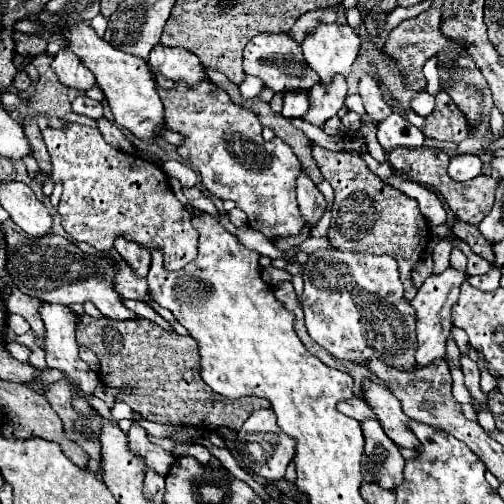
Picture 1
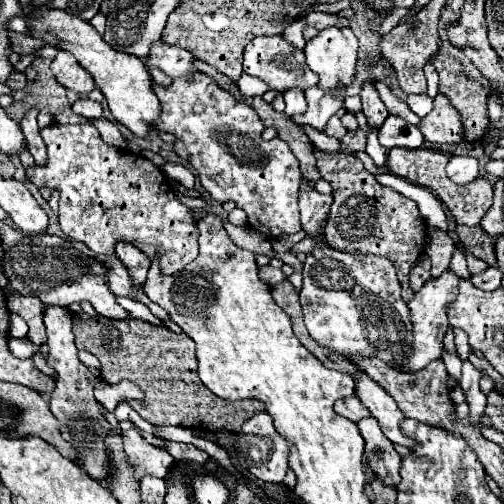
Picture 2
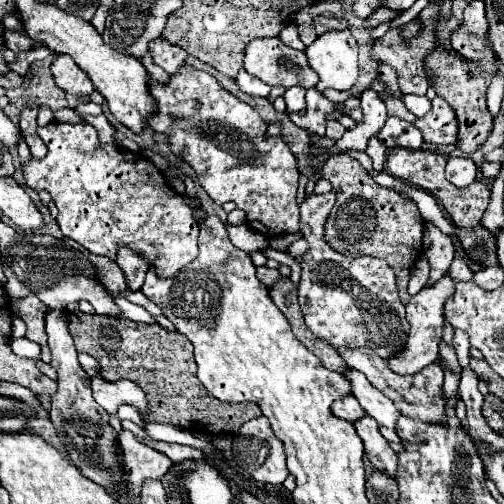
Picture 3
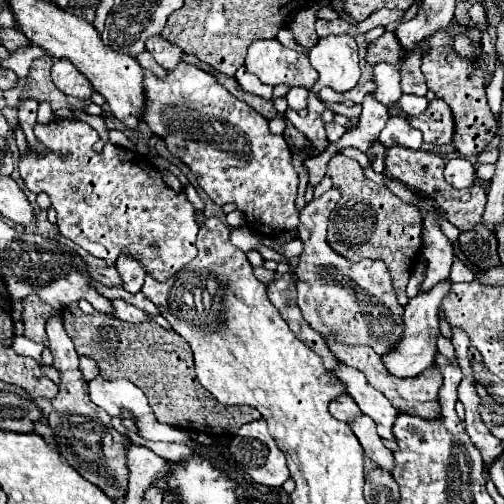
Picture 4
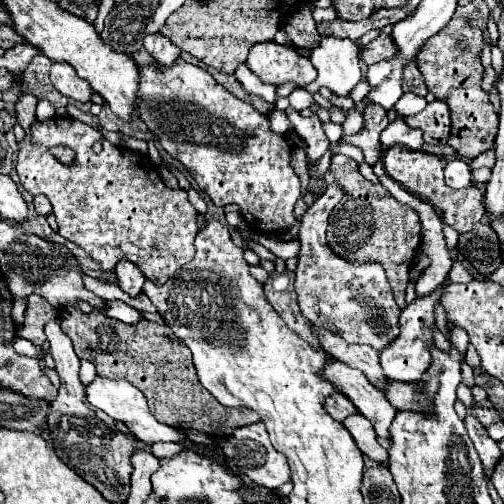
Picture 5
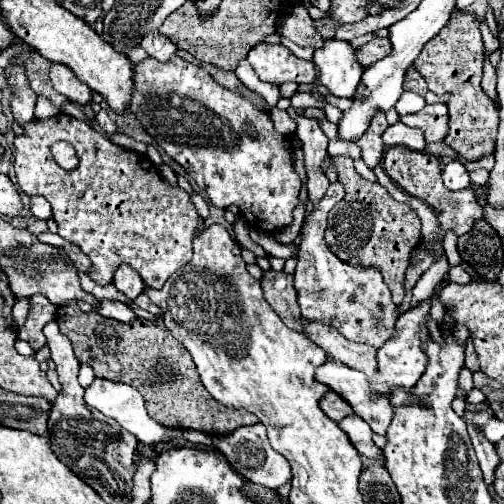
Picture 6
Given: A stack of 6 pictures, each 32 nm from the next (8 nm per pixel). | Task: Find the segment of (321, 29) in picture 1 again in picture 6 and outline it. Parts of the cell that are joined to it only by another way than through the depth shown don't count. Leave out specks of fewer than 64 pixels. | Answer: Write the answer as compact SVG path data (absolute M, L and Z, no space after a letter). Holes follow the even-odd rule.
M326 40L322 50L316 50L314 64L320 68L320 82L330 94L352 100L360 84L362 66L354 58L354 48L342 40Z

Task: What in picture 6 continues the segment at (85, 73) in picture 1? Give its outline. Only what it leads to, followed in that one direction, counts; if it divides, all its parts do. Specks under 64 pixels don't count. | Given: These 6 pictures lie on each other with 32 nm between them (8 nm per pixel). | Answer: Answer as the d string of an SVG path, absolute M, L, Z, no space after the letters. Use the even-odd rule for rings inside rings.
M52 64L50 68L50 82L52 86L64 94L70 102L76 104L90 104L92 102L92 90L80 82L72 72L68 72L70 68L66 68L64 64Z

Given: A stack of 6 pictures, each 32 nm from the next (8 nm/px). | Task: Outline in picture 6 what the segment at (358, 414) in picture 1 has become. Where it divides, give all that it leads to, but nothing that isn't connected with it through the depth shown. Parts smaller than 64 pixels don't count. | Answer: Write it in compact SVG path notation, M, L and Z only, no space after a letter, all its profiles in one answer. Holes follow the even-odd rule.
M328 392L328 394L324 394L324 396L320 398L320 408L322 408L322 412L324 412L326 416L330 416L330 420L334 420L334 422L338 422L338 420L342 420L344 416L352 414L352 408L348 406L348 402L344 404L344 400L342 400L338 394L332 394L332 392Z

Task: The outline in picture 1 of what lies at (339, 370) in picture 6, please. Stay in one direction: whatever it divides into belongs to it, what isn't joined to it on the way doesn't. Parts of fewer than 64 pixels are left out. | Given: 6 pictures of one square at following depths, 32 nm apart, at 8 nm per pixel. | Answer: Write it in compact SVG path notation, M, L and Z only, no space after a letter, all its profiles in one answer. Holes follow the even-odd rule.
M364 380L362 382L362 400L372 408L378 422L382 424L386 436L394 444L412 448L412 450L420 446L416 436L406 428L406 422L410 418L400 410L400 402L388 392L388 388L384 388L372 380Z

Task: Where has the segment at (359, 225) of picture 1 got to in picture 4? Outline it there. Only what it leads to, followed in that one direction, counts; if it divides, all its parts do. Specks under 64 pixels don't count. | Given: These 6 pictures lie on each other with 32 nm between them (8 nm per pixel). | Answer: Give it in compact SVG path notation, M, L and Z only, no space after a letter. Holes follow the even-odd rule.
M334 156L328 164L326 172L334 186L342 192L340 202L332 210L328 220L328 244L334 252L348 260L384 260L390 276L392 286L396 288L398 302L406 306L406 284L414 266L414 260L422 246L422 216L416 206L404 204L396 198L386 186L374 184L362 174L362 166L346 156Z

